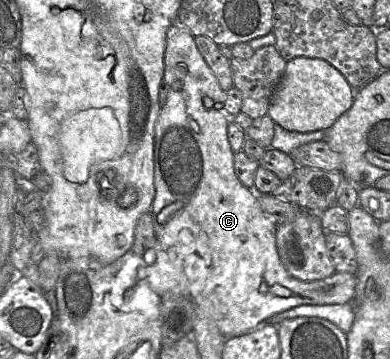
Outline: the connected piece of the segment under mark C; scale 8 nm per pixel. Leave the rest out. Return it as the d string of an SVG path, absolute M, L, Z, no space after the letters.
M173 23L166 33L163 82L169 86L169 91L166 103L161 107L155 124L155 197L152 203L151 213L159 245L167 253L170 260L185 273L189 284L190 299L197 308L201 308L208 314L225 337L237 337L264 325L279 313L297 306L352 303L355 298L357 284L356 274L335 272L332 276L324 280L301 281L291 276L283 266L276 246L277 224L263 211L258 194L253 189L245 187L238 179L234 170L234 152L228 140L228 125L231 118L225 111L226 92L222 90L214 73L199 52L195 43L195 37L189 30L178 23Z

